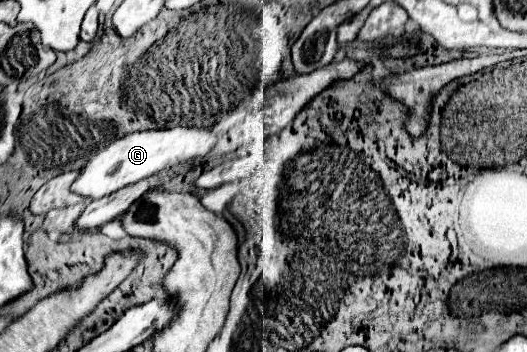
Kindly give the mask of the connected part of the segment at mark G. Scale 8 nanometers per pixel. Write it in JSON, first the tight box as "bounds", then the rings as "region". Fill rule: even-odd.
{"bounds":[71,127,217,199],"region":[[[171,127],[171,129],[153,129],[153,131],[141,131],[141,133],[129,133],[121,139],[115,139],[107,147],[99,149],[91,159],[79,169],[77,179],[73,181],[71,189],[77,195],[89,197],[89,199],[101,199],[109,193],[115,193],[121,187],[127,187],[131,183],[137,183],[157,171],[163,171],[167,167],[179,165],[193,157],[205,157],[213,145],[217,143],[215,133],[211,129],[195,129],[195,127]]]}

